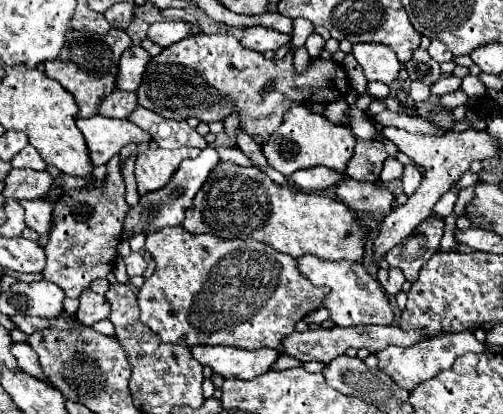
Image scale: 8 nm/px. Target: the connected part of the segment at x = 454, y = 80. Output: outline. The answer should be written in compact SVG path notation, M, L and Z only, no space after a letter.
M443 76L439 82L435 82L435 84L431 86L431 92L433 92L435 96L443 96L443 94L455 92L455 90L459 90L459 88L461 88L461 78L457 78L457 76Z

